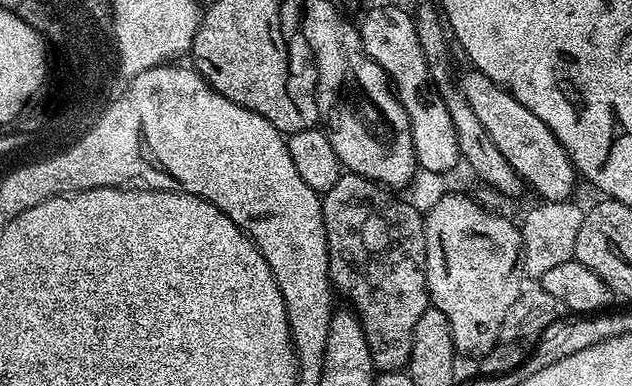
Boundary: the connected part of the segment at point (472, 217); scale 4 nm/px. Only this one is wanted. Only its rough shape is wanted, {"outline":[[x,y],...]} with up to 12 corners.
{"outline":[[447,193],[426,210],[427,296],[456,354],[499,341],[521,292],[516,222]]}

